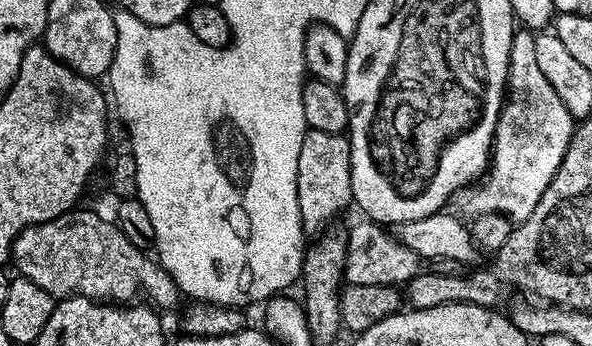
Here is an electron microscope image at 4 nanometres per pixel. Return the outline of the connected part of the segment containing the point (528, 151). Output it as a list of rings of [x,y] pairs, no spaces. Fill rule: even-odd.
[[[531,31],[512,33],[506,99],[496,127],[490,167],[476,183],[461,188],[450,201],[455,215],[461,218],[479,218],[495,212],[513,222],[530,218],[534,206],[538,206],[538,198],[546,194],[546,188],[562,166],[572,141],[574,121],[554,86],[542,75],[534,54],[535,41],[536,36]]]

